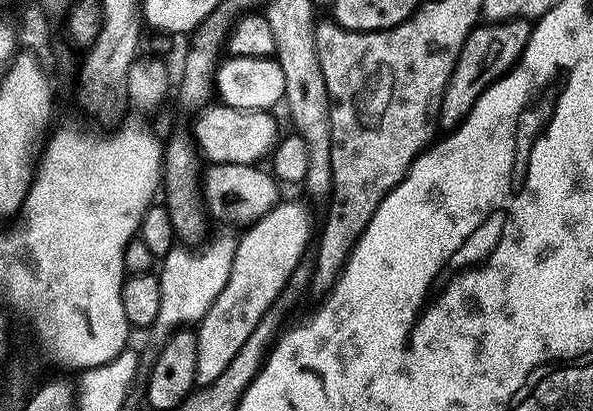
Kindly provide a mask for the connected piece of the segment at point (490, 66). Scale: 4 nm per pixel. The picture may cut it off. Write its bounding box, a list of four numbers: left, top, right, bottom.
[438,18,531,130]

